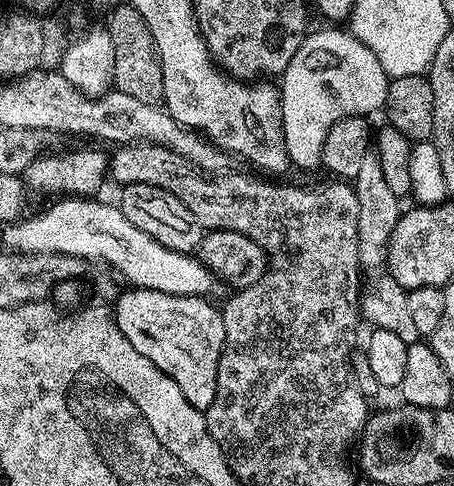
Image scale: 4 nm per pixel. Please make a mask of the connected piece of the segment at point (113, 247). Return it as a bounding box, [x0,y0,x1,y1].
[16,197,216,297]

